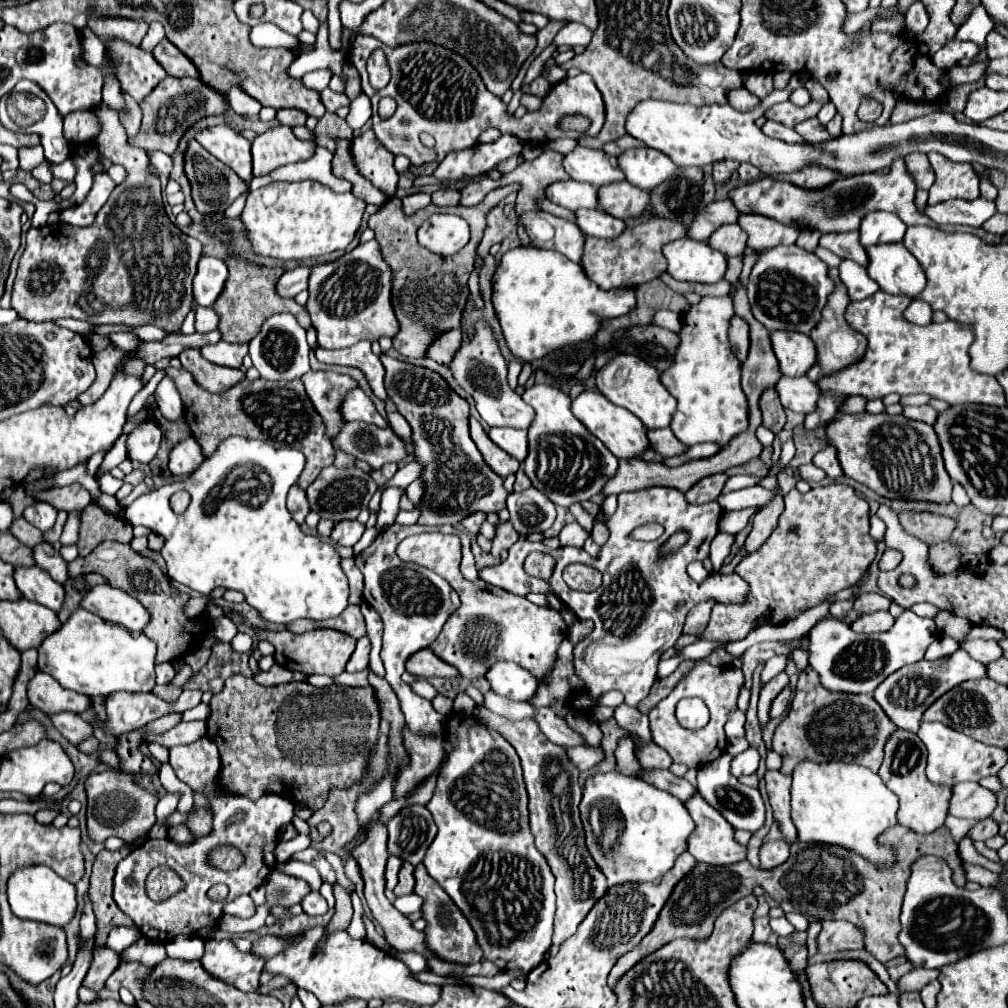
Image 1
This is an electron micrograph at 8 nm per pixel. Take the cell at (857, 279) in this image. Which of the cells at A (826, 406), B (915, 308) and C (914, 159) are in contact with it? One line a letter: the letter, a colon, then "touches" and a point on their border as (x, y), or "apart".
A: touches (864, 298)
B: apart
C: apart

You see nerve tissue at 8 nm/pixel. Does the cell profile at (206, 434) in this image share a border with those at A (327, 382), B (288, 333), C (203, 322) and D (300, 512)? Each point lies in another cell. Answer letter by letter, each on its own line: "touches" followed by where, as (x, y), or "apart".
A: touches (315, 408)
B: touches (279, 380)
C: apart
D: touches (300, 488)

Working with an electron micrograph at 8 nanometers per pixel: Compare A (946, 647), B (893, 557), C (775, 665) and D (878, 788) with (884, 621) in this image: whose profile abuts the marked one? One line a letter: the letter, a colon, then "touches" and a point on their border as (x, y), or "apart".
A: apart
B: apart
C: apart
D: apart

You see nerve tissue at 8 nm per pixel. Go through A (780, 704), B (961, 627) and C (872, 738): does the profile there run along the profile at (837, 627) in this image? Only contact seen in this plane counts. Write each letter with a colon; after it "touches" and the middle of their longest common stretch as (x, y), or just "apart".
A: apart
B: touches (935, 626)
C: touches (834, 691)

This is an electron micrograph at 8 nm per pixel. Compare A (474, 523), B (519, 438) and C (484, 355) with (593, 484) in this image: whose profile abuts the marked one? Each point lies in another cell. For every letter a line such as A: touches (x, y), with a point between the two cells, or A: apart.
A: apart
B: touches (527, 445)
C: touches (532, 408)

